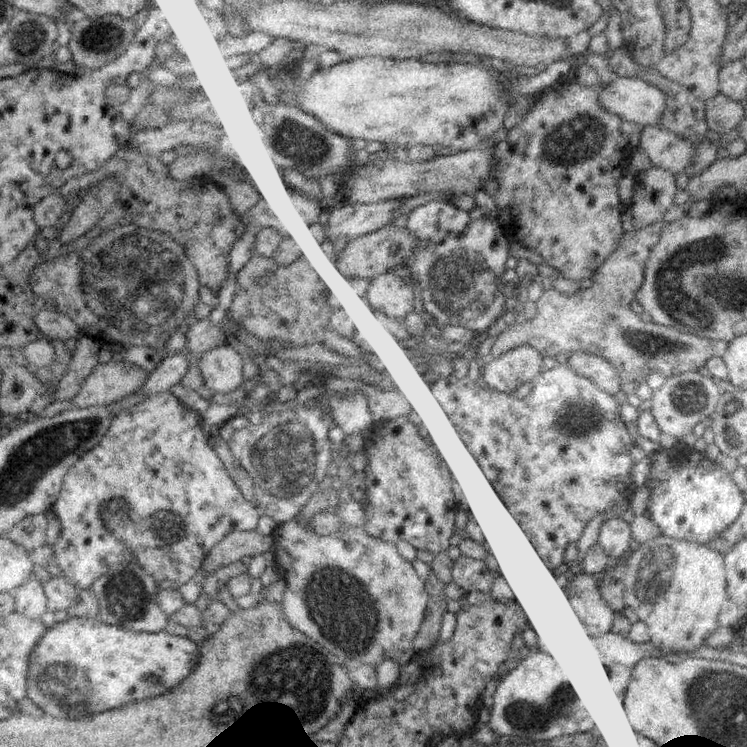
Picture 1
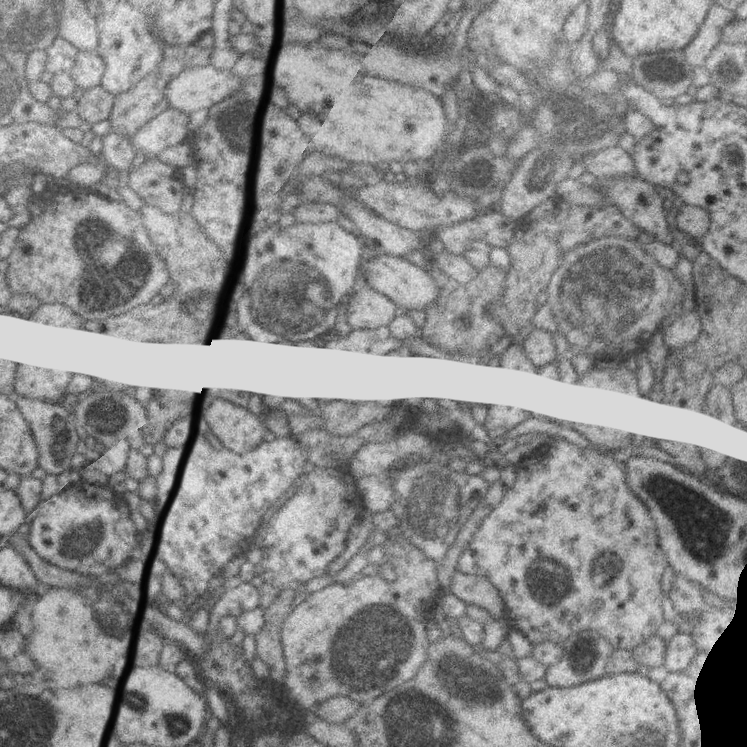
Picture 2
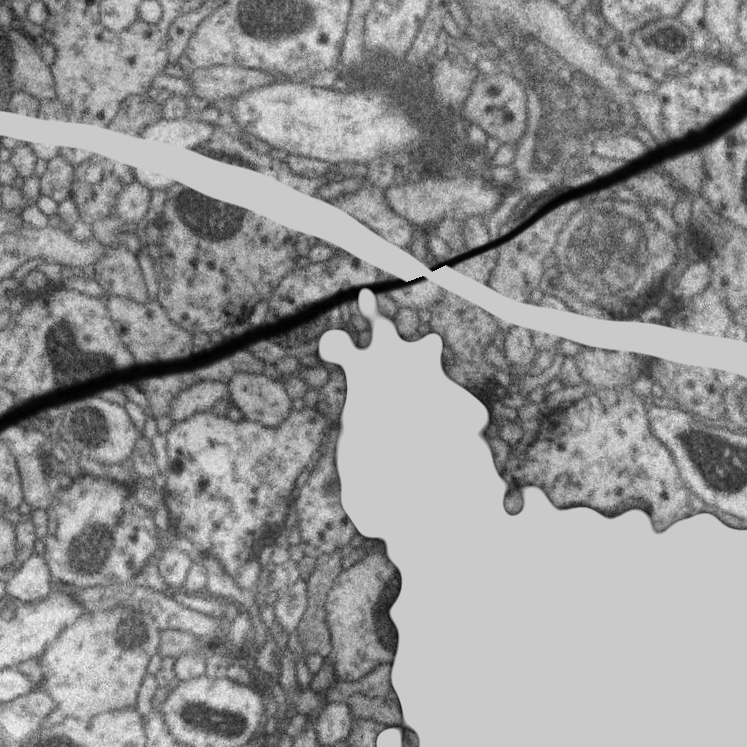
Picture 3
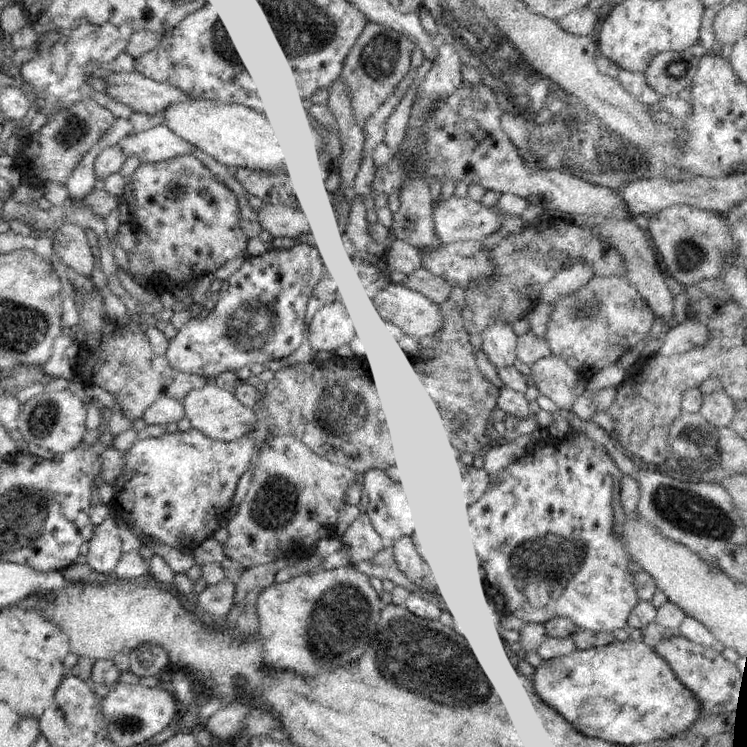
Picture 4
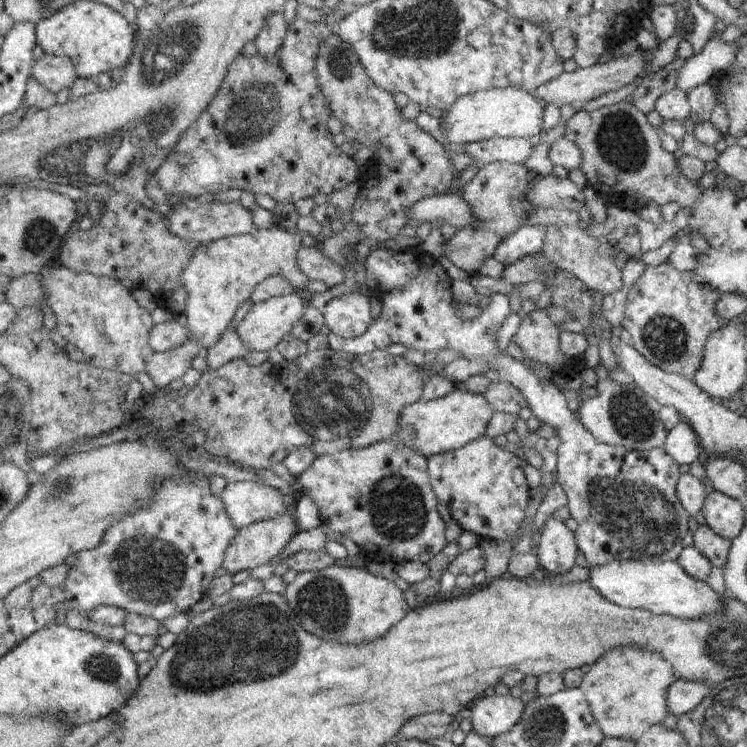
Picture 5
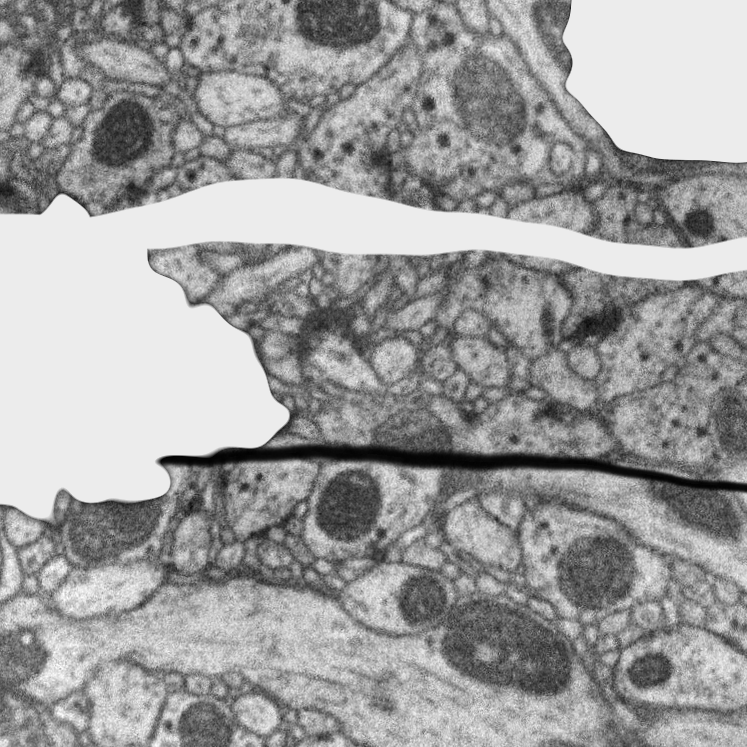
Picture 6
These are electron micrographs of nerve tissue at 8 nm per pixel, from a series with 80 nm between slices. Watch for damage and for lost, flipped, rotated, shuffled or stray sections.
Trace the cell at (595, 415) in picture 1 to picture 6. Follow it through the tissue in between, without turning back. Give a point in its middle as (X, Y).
(259, 493)

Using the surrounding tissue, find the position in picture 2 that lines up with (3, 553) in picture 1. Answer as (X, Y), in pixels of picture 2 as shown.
(712, 618)

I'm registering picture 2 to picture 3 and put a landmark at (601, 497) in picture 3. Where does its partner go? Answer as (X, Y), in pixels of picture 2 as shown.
(572, 548)

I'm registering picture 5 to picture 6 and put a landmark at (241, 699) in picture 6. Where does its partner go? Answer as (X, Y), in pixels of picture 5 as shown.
(505, 703)

